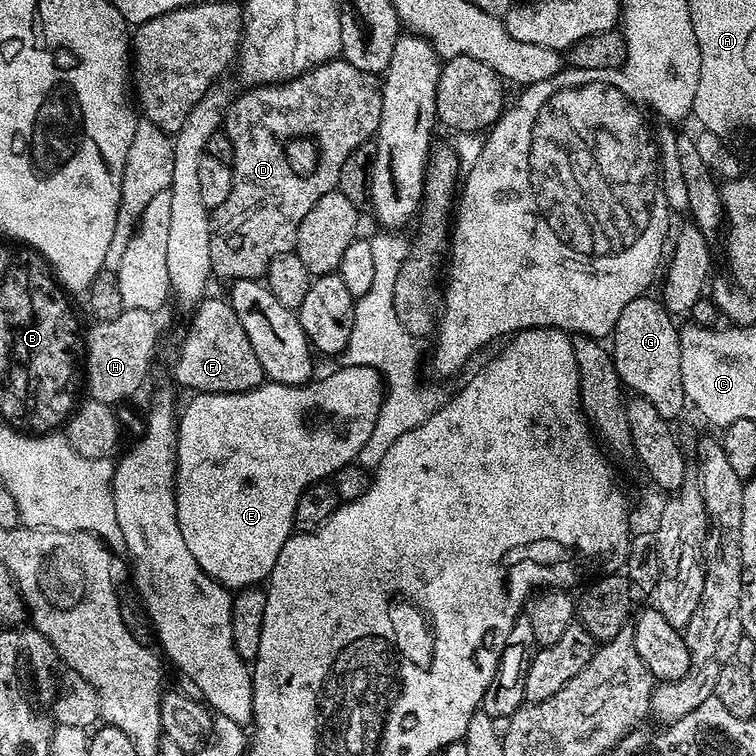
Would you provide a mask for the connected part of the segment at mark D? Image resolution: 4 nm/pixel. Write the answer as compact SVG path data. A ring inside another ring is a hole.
M343 58L328 60L325 64L314 66L308 72L303 72L301 76L295 76L292 80L283 84L262 84L249 87L249 92L241 94L237 100L233 99L226 109L226 115L222 120L223 131L227 132L230 142L233 143L232 169L232 189L230 198L222 202L220 208L215 209L211 217L210 226L210 262L212 263L212 276L215 279L231 282L233 280L260 280L265 275L274 258L278 254L286 254L296 247L296 227L302 222L306 214L310 214L310 206L322 198L322 194L330 194L337 191L340 182L340 171L342 162L358 146L369 143L375 137L378 130L378 122L382 118L382 94L380 93L381 81L375 72L363 72L358 70L358 66L350 66Z

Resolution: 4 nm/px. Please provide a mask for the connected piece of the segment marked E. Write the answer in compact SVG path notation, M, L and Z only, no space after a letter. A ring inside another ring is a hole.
M340 366L337 372L329 376L313 379L307 384L273 384L265 382L245 392L197 392L192 401L179 413L176 425L176 513L178 524L182 530L182 538L186 538L186 546L204 570L218 583L229 590L251 588L267 581L272 572L274 562L278 562L278 554L282 554L282 546L294 534L296 523L294 514L298 510L298 502L302 494L311 484L319 484L335 477L338 470L353 463L359 457L362 446L374 434L374 426L378 422L378 410L384 401L386 385L379 372L370 366Z

